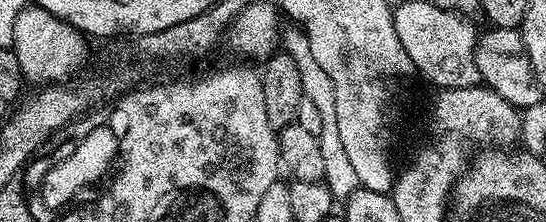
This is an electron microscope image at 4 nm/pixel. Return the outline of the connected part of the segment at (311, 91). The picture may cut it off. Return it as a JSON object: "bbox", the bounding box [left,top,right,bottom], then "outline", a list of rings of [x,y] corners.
{"bbox":[280,25,360,199],"outline":[[[288,25],[283,28],[280,35],[280,45],[283,52],[296,62],[296,69],[300,72],[301,89],[305,100],[311,104],[321,119],[321,131],[318,134],[320,151],[323,152],[323,164],[325,175],[324,183],[336,199],[345,199],[360,187],[356,171],[349,162],[348,154],[345,153],[344,143],[341,142],[340,131],[337,130],[335,95],[332,91],[332,81],[320,68],[320,63],[312,56],[310,40],[303,30],[296,25]]]}

